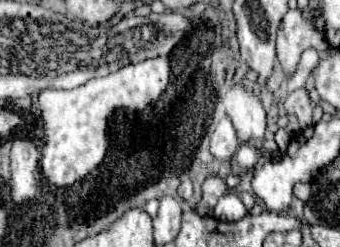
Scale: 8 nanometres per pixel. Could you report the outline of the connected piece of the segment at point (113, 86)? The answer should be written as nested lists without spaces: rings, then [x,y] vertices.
[[[166,57],[146,59],[142,63],[124,67],[100,79],[92,79],[82,87],[62,91],[46,89],[38,95],[38,109],[44,123],[44,145],[40,169],[48,191],[58,191],[80,181],[98,163],[102,163],[108,149],[108,123],[116,110],[142,111],[154,103],[166,89],[170,77],[170,61]]]

